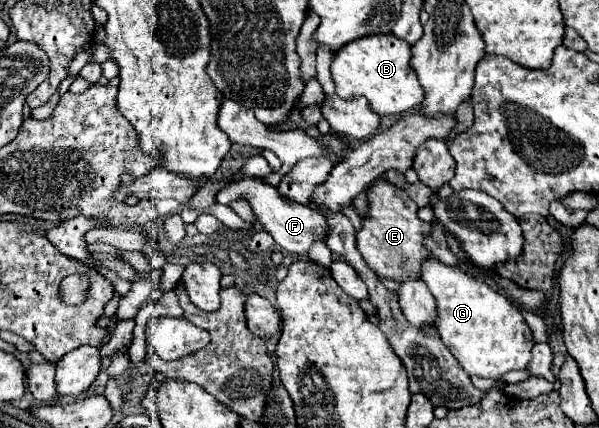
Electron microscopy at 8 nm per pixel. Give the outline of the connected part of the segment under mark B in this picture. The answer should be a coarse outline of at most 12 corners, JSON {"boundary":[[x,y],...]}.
{"boundary":[[393,34],[333,54],[335,94],[365,96],[377,114],[423,100],[411,46]]}

